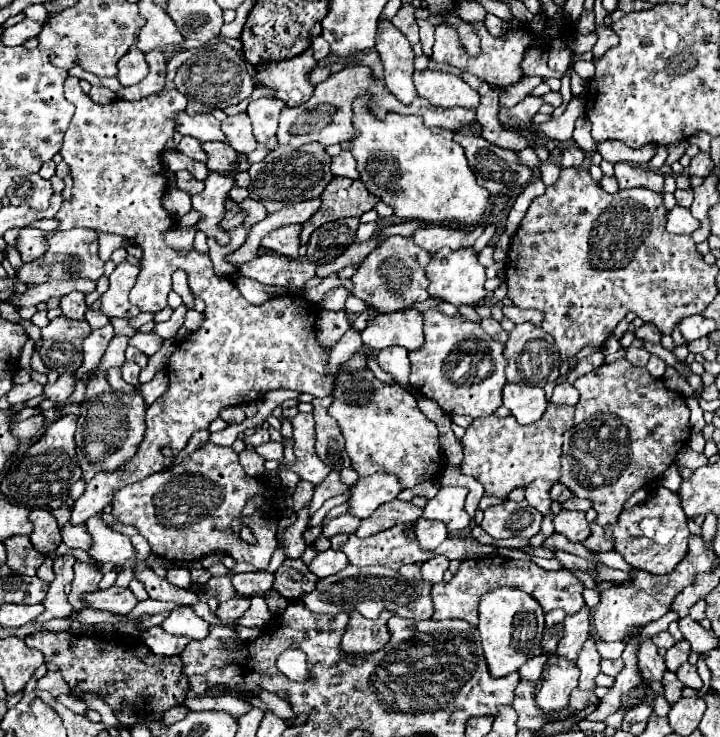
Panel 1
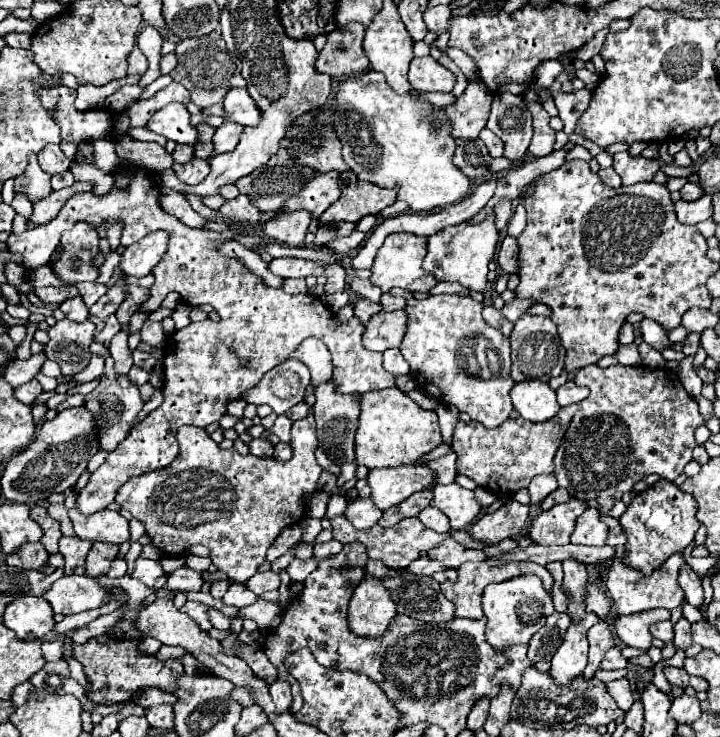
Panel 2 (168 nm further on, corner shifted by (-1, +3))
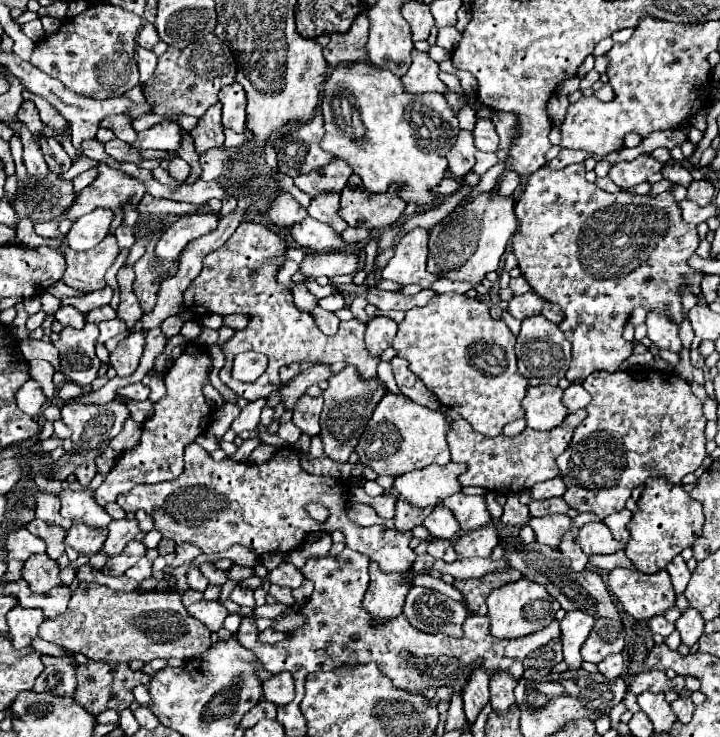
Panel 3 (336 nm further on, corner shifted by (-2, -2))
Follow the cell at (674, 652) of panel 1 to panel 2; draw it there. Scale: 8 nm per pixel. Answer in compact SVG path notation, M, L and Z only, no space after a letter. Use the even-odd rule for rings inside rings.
M681 618L675 624L675 638L673 638L673 642L675 642L675 648L679 648L679 650L685 650L685 648L689 648L693 644L693 640L691 640L691 622Z

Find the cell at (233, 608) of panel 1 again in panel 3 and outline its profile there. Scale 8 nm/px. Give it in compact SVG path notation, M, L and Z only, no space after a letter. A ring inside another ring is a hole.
M234 587L234 591L230 593L230 599L240 605L242 609L246 607L254 607L254 591L252 589L246 589L246 587Z

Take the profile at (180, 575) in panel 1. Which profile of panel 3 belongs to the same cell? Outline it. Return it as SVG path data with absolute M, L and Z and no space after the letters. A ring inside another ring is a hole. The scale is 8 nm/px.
M190 567L190 571L188 571L188 587L190 589L196 589L196 591L204 591L206 587L208 587L208 579L200 573L200 569L198 567Z

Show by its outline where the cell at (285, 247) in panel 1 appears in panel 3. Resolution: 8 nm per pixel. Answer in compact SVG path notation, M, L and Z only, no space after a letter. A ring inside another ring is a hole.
M282 193L280 197L274 199L272 207L268 209L268 215L278 229L288 229L290 225L296 225L298 221L302 221L308 213L304 207L300 207L294 201L294 197L290 193Z

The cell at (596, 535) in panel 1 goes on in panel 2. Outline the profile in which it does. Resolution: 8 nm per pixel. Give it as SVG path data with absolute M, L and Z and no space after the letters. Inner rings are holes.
M601 514L601 520L609 526L609 540L607 540L607 544L619 546L619 544L623 544L623 542L627 540L627 536L625 536L619 520L615 520L615 518L611 518L611 516L605 516L605 514Z

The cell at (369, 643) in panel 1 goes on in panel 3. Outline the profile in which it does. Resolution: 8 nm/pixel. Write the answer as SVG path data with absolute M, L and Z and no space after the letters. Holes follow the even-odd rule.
M374 561L370 563L370 585L364 595L362 609L372 615L372 621L376 625L382 625L402 613L404 597L410 589L406 577L412 577L412 573L382 573Z

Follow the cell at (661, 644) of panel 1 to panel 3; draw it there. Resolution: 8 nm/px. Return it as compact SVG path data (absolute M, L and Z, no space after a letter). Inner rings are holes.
M662 615L652 617L652 619L648 621L648 627L650 627L650 631L652 631L654 635L662 635L662 637L668 637L668 635L674 631L674 625L668 623Z

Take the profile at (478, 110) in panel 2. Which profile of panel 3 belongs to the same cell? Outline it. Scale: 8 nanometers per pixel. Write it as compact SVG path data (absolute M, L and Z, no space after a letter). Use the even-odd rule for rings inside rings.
M476 117L476 125L474 125L474 141L476 141L476 147L480 151L496 151L498 149L498 135L494 131L494 125L490 119L482 119L482 117Z

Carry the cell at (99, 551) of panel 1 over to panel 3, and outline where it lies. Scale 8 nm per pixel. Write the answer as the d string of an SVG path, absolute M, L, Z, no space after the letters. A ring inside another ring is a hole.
M64 489L60 493L60 501L62 501L62 511L60 513L66 519L82 521L84 525L90 525L90 527L96 527L96 529L104 529L112 521L112 517L104 511L104 507L100 507L94 501L92 491Z

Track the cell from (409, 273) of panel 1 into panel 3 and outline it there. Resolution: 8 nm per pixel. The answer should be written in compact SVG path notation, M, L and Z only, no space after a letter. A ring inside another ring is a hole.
M414 229L406 233L400 243L394 247L394 257L382 269L382 279L390 279L398 285L416 283L422 289L428 289L436 277L426 271L428 257L428 231Z

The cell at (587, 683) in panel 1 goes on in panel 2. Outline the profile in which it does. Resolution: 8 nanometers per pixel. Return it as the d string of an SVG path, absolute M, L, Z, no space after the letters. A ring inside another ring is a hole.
M599 620L595 626L589 628L589 664L585 666L585 672L583 672L583 676L587 680L593 678L595 670L599 668L599 664L601 664L601 660L605 656L605 652L609 648L613 648L613 646L617 646L617 638L609 630L607 622Z

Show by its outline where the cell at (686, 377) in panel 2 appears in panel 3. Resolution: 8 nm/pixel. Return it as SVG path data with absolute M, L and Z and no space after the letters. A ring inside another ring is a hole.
M652 311L646 317L646 327L648 327L648 339L658 349L668 349L680 355L682 343L678 339L678 325L674 325L662 311Z

